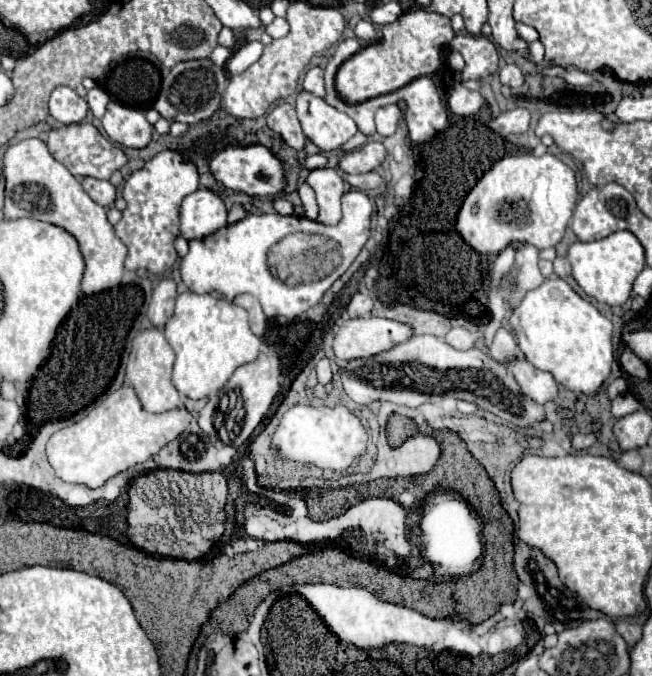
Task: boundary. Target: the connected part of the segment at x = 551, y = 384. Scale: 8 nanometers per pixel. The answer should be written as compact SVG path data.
M513 360L509 364L509 370L513 372L517 384L521 386L521 392L535 400L537 404L545 404L549 400L557 398L557 382L547 372L541 372L533 368L527 360Z

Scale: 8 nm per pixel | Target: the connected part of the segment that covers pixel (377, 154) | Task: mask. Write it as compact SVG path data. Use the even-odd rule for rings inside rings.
M367 142L365 146L343 154L339 160L339 168L347 174L363 174L371 172L385 160L385 146L381 142Z

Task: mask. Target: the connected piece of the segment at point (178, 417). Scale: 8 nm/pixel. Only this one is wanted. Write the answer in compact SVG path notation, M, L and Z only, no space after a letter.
M121 386L115 392L99 396L89 408L85 408L85 416L81 420L55 432L47 442L47 458L57 478L63 482L99 488L115 474L155 456L165 444L175 440L189 422L191 414L185 408L163 414L145 412L133 388Z

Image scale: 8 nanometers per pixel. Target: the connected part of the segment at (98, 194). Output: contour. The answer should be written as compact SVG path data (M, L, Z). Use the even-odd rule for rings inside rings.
M83 178L81 180L85 192L101 206L111 206L115 202L115 186L107 180L97 180L97 178Z

